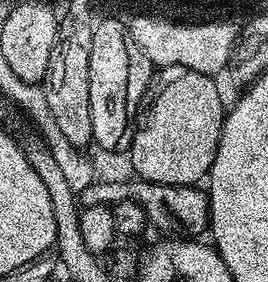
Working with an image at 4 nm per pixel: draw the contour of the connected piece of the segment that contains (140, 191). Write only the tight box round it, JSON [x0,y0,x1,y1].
[78,179,211,237]

